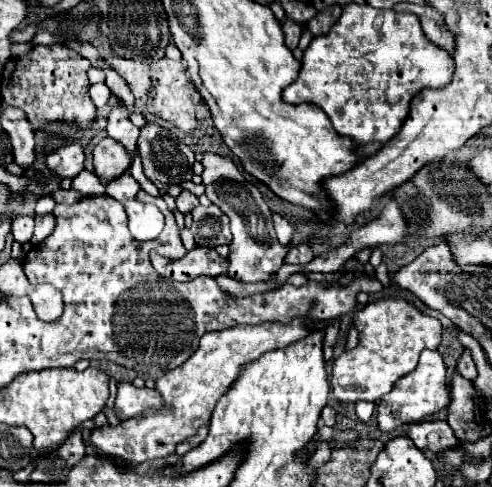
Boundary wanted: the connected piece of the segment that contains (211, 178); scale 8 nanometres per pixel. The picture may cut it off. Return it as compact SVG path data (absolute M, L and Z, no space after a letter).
M206 152L202 164L204 164L202 184L206 186L206 196L212 200L212 204L218 204L230 218L230 230L234 240L230 244L228 276L240 282L258 282L272 278L284 264L284 258L290 248L278 242L272 226L272 212L266 200L260 196L258 188L250 184L246 176L234 166L230 158Z

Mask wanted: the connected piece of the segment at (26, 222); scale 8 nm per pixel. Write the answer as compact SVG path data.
M18 216L12 224L12 234L14 240L20 244L28 244L32 240L32 232L34 232L34 220L28 216Z

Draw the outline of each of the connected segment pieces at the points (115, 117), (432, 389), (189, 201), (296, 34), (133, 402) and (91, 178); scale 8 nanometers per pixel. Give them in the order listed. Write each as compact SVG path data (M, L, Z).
M124 104L110 110L106 132L110 138L120 140L128 148L130 154L136 152L136 140L138 140L140 130L130 122L130 112L124 108Z
M422 352L418 368L400 378L392 392L382 396L381 401L377 404L376 416L378 428L382 432L392 432L394 428L410 422L418 422L426 416L432 416L438 410L444 410L450 404L450 382L446 376L446 366L440 356L440 352Z
M182 192L182 194L176 198L176 206L178 206L178 212L180 212L182 216L190 214L198 204L200 204L200 202L198 202L198 198L196 198L192 192Z
M286 20L284 26L282 26L282 30L284 30L284 36L286 36L286 46L290 50L294 50L298 46L300 36L302 36L302 26L296 24L296 22L292 22L292 20Z
M118 384L116 396L116 416L120 420L128 420L148 408L160 410L164 406L160 392L150 388L136 388L134 384Z
M82 170L76 178L72 178L72 188L78 190L82 196L98 196L98 194L104 194L106 190L100 178L88 170Z

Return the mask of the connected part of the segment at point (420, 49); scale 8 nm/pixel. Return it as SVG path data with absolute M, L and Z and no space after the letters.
M348 4L348 6L344 8L342 16L332 24L330 32L324 34L324 36L316 36L316 38L310 42L310 46L306 48L304 58L302 58L300 76L298 76L296 82L292 82L290 86L284 88L282 98L284 98L284 102L288 102L288 104L304 104L304 102L308 102L308 104L320 106L320 108L330 116L336 132L342 134L342 136L344 136L344 134L350 136L350 138L356 140L358 144L368 144L368 142L382 142L382 144L384 144L384 142L388 142L390 138L394 138L394 136L400 132L400 128L402 128L402 124L404 124L404 120L408 118L408 112L410 112L410 100L412 100L420 90L424 90L424 88L444 88L444 84L448 84L448 80L452 78L452 72L454 72L454 60L452 60L452 56L450 56L444 48L436 46L434 42L430 42L430 40L426 38L426 34L424 34L424 30L422 30L420 20L418 20L416 14L394 12L394 10L376 10L376 8L368 6L368 4Z

